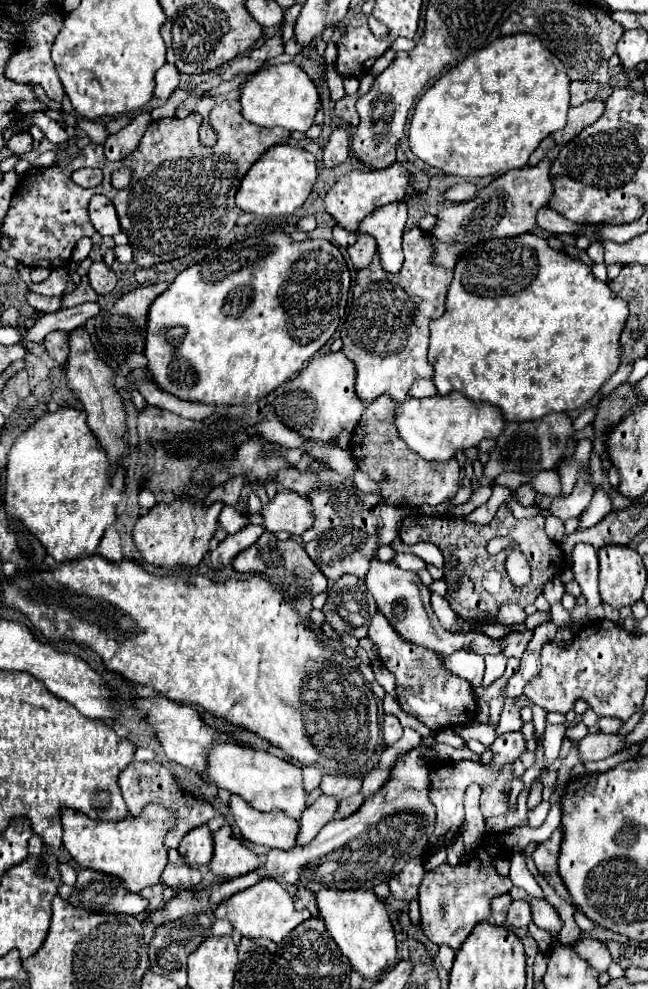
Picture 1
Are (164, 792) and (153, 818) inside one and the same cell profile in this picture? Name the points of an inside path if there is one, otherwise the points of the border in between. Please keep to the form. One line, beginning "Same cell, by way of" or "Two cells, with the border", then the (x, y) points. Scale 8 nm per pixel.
Two cells, with the border (134, 818), (139, 818), (143, 814), (145, 805), (158, 804), (165, 807), (165, 810), (168, 810), (169, 814), (173, 815), (174, 821)

